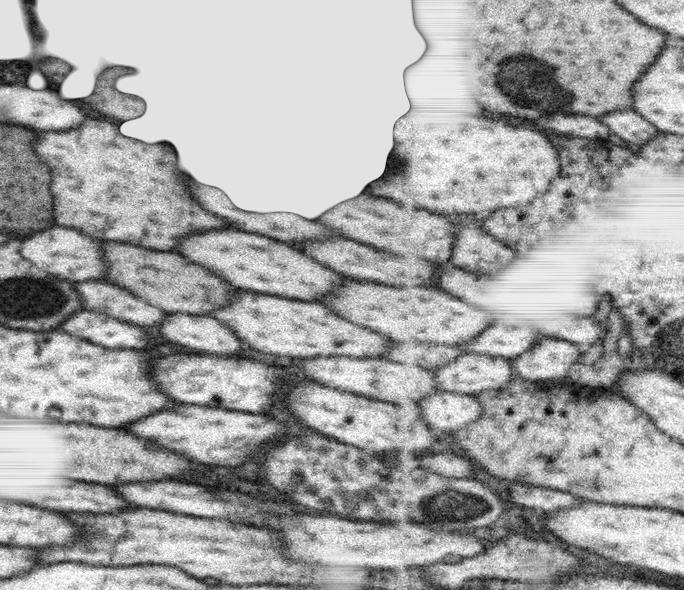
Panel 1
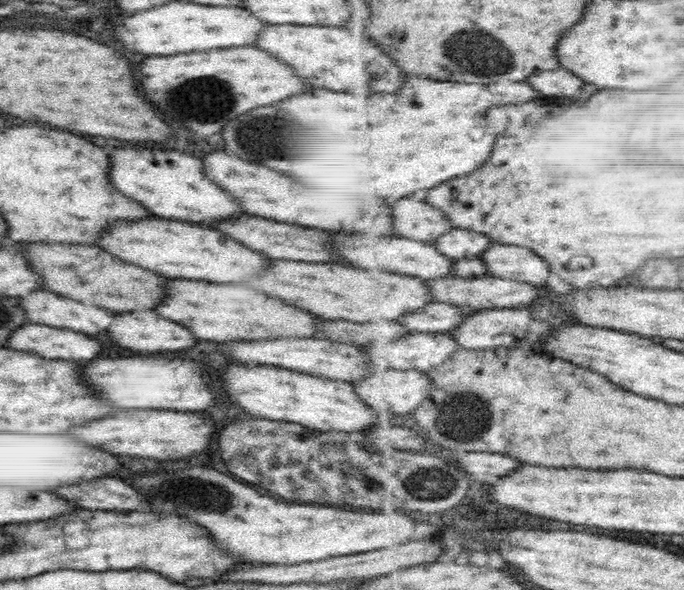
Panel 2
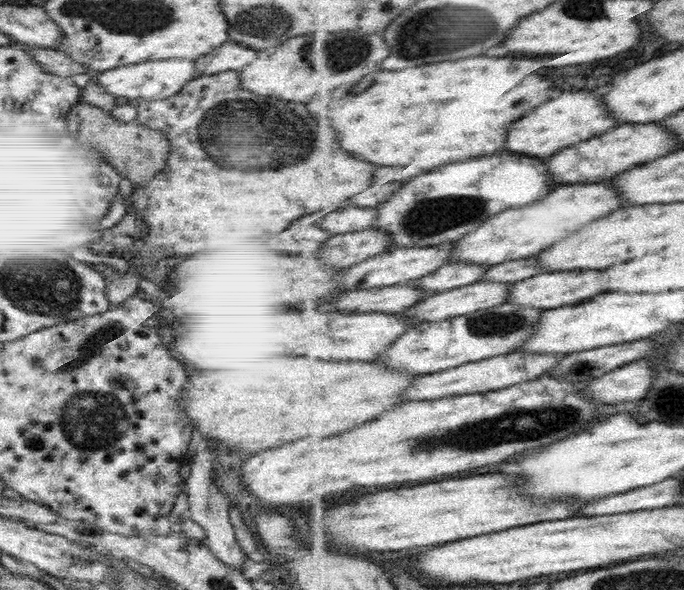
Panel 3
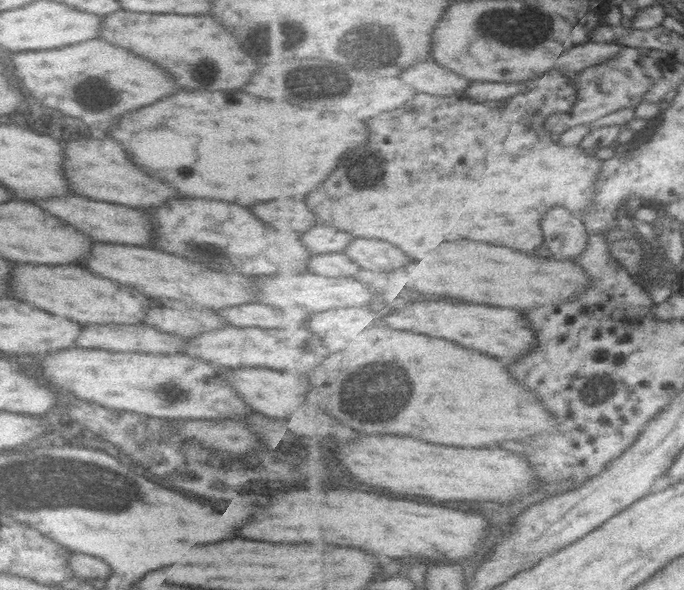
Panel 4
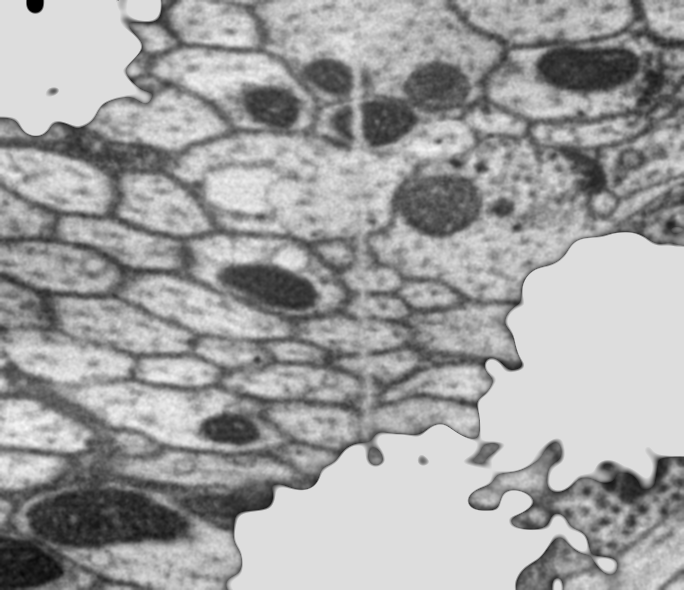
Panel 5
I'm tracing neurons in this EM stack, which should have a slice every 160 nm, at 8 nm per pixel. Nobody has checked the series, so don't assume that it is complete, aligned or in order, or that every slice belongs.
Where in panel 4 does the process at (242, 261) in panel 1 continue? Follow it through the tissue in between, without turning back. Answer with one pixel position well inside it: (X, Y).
(17, 231)

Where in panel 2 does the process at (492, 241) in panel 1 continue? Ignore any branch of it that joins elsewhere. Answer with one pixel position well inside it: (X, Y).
(419, 221)

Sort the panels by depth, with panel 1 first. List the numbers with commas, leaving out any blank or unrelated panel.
1, 2, 4, 5, 3

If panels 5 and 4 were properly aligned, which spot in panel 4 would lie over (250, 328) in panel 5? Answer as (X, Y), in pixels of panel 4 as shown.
(173, 289)

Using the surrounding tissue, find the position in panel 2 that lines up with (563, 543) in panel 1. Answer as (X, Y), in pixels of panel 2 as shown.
(551, 510)

